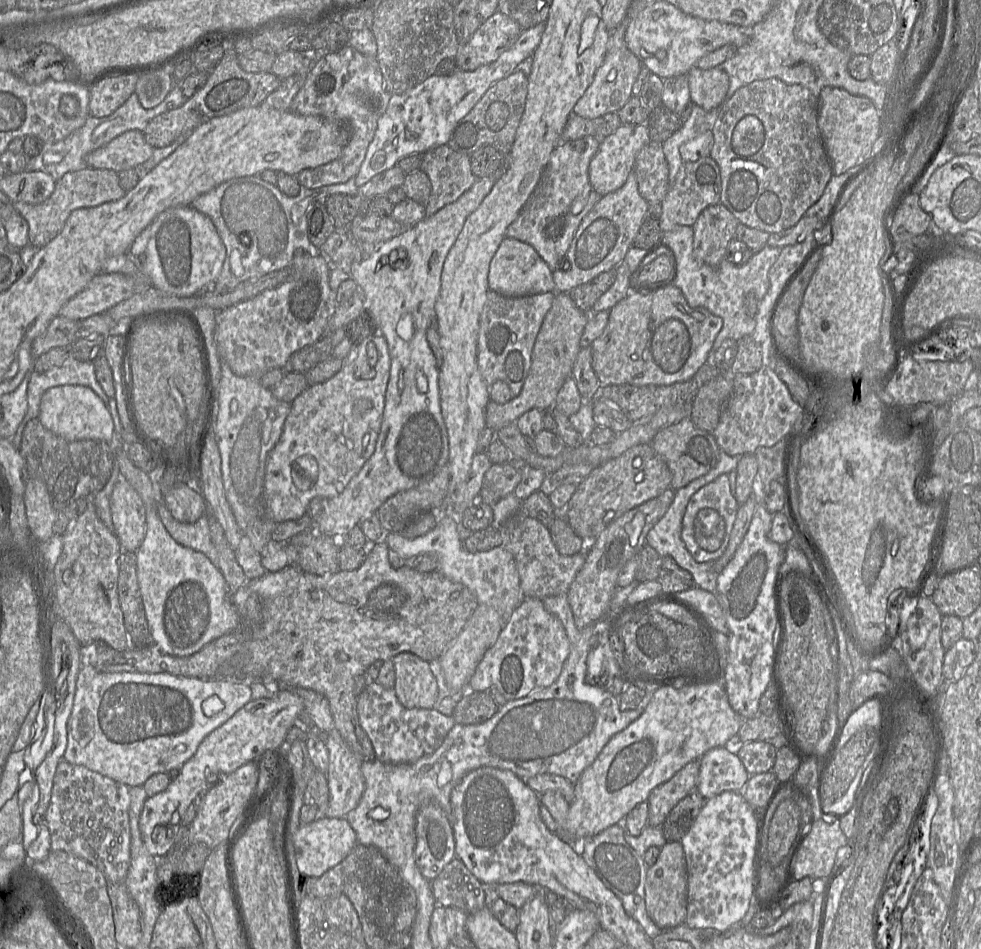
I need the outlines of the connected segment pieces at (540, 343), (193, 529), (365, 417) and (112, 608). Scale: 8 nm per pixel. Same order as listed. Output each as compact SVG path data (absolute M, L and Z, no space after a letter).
M555 293L552 306L537 335L531 368L520 394L504 404L490 400L486 406L486 427L497 432L507 425L516 423L521 415L531 409L545 410L555 406L559 390L572 374L573 364L581 349L580 341L587 321L588 312L579 309L569 293Z
M158 498L157 512L166 530L176 542L203 553L217 566L218 553L210 537L208 505L207 513L194 523L176 520L160 498Z
M374 330L372 335L366 338L355 348L354 346L356 345L353 345L352 355L351 353L349 354L346 358L346 364L339 372L323 383L309 386L292 402L290 413L283 426L282 435L278 443L268 455L265 472L264 499L267 505L267 515L275 523L301 518L306 513L310 501L315 497L322 497L326 499L337 497L343 492L350 480L361 470L375 450L383 420L385 394L390 377L391 359L389 348L385 338L377 330Z
M90 499L84 513L62 535L60 554L52 557L55 558L55 566L52 569L54 578L54 611L57 617L63 619L69 625L76 639L84 647L105 643L119 651L135 649L125 629L123 613L118 598L118 560L121 552L122 548L116 534L99 519L95 506Z

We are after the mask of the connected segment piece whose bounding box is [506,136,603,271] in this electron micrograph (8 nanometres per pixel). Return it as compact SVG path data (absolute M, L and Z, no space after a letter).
M586 136L578 140L560 142L553 150L534 192L520 210L518 217L506 229L506 237L531 245L547 263L551 271L562 268L566 253L583 218L603 197L593 189L589 180L589 165L597 153L599 145L600 139L595 136Z

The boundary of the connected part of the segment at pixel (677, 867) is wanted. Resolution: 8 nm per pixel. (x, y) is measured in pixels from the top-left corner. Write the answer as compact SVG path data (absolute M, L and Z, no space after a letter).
M668 841L655 864L647 868L645 883L646 909L652 921L662 930L685 923L687 915L688 874L683 846Z

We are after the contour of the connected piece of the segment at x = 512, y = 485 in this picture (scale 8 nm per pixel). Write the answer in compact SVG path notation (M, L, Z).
M510 462L492 464L485 473L478 501L494 505L503 497L513 493L521 476L522 472Z

